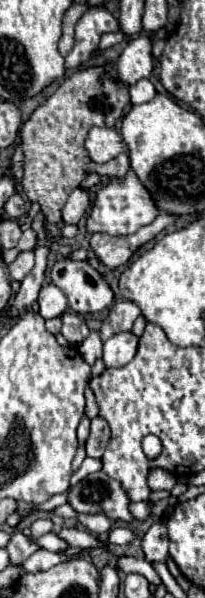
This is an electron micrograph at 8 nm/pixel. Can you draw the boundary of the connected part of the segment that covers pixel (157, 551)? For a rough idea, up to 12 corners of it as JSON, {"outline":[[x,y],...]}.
{"outline":[[151,525],[141,541],[145,561],[169,559],[167,527]]}

